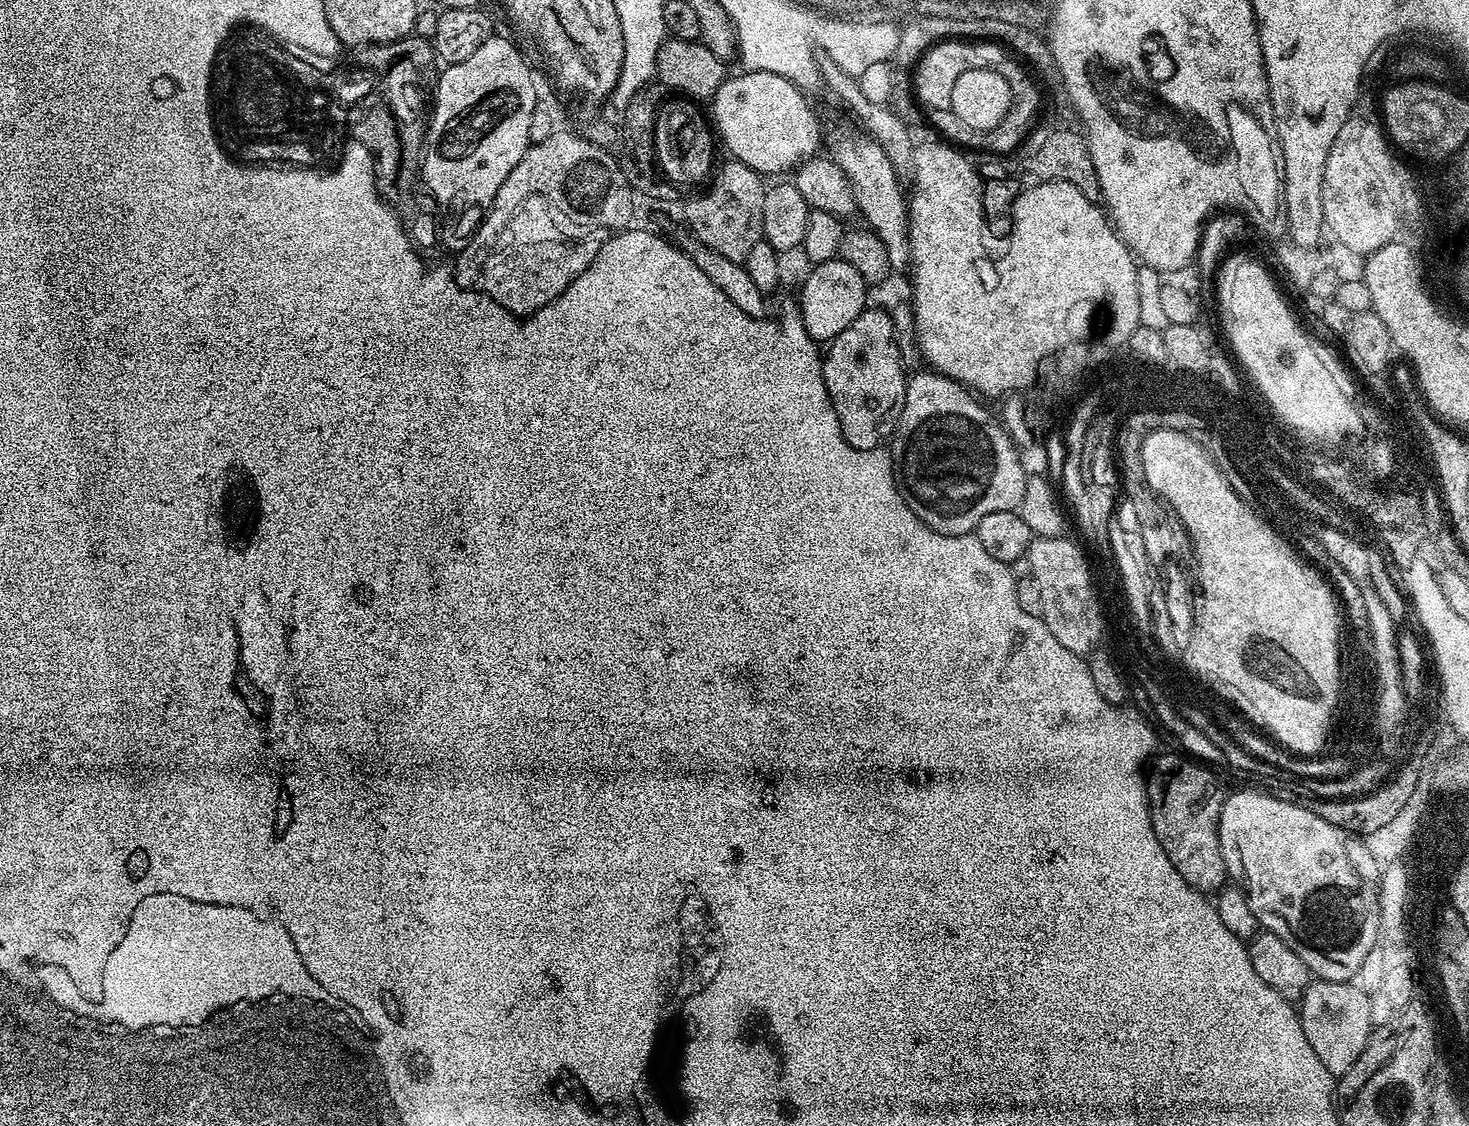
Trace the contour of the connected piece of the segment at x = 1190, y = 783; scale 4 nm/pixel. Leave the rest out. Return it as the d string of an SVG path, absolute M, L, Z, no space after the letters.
M1183 755L1158 756L1152 776L1150 772L1146 780L1154 834L1158 842L1162 842L1162 850L1166 850L1166 858L1170 858L1174 870L1182 874L1189 886L1198 892L1215 894L1229 879L1220 849L1220 811L1225 793L1220 792L1220 784L1211 767Z

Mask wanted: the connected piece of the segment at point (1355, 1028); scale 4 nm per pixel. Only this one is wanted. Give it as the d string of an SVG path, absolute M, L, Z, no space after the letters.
M1313 979L1298 1001L1298 1011L1302 1030L1306 1033L1306 1042L1318 1054L1318 1059L1334 1078L1340 1078L1343 1072L1353 1071L1362 1050L1366 1050L1368 1040L1373 1034L1374 1025L1370 1018L1369 993L1363 992L1356 982L1343 980Z

